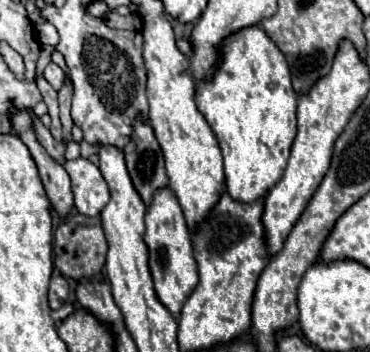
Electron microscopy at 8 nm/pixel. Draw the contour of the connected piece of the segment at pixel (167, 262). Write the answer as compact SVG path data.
M162 188L154 194L154 200L146 212L144 242L150 252L148 266L154 280L156 296L168 308L168 312L178 320L182 304L186 302L186 298L192 294L194 286L198 284L198 266L194 260L190 230L186 226L178 198L170 188Z

